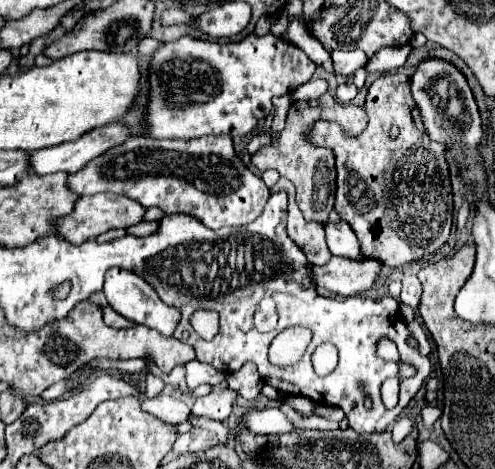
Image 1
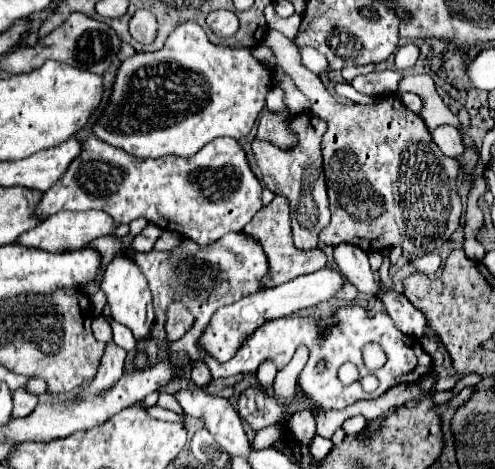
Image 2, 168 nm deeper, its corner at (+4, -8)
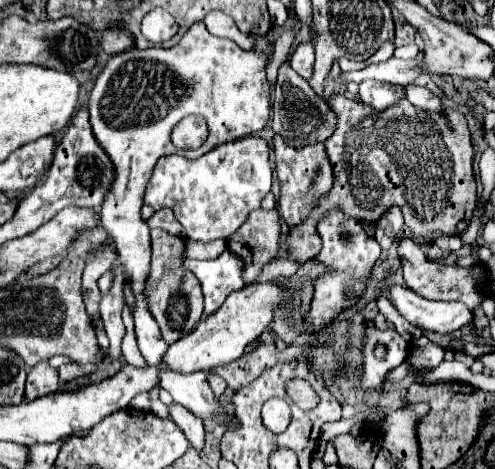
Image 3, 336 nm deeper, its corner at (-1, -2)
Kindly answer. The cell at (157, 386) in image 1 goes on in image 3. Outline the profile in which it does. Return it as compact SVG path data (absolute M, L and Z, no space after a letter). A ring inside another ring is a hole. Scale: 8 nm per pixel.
M180 404L170 406L170 418L184 432L186 440L190 442L190 446L196 452L200 452L202 446L204 446L204 424L202 424L202 420L196 418L190 410L186 410Z

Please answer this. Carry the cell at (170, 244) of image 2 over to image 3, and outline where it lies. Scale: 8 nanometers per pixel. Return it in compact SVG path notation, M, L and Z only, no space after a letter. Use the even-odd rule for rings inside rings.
M188 240L186 258L212 260L212 258L218 258L224 248L226 248L224 240L212 240L212 242L192 242L192 240Z

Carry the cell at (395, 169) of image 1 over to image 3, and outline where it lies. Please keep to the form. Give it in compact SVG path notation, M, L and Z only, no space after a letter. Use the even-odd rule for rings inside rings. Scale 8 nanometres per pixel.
M346 96L330 98L330 108L338 116L336 132L326 140L326 152L334 168L334 186L328 194L324 194L324 198L320 198L318 206L312 208L300 226L292 226L288 238L284 240L284 248L290 252L288 260L302 268L304 262L318 256L322 242L316 232L316 218L320 218L320 214L328 212L332 206L340 206L356 220L376 222L384 210L396 204L402 208L404 222L414 234L438 232L442 236L460 236L468 228L478 194L472 174L472 138L460 110L444 108L444 112L428 112L412 106L408 100L400 100L378 112L368 104L348 100Z

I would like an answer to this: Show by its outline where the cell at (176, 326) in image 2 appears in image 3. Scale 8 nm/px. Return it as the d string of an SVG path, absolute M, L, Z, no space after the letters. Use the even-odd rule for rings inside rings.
M152 230L152 266L146 278L146 288L144 294L148 294L148 310L156 318L162 338L166 344L172 344L180 340L196 322L200 322L202 312L204 312L204 302L202 302L202 290L200 282L194 278L190 270L184 270L184 250L186 250L186 240L180 236L172 236L164 230Z

